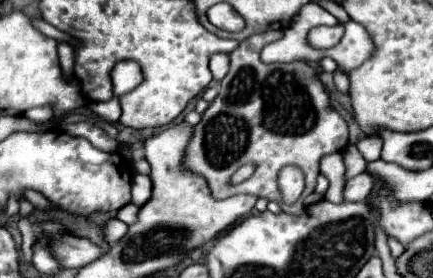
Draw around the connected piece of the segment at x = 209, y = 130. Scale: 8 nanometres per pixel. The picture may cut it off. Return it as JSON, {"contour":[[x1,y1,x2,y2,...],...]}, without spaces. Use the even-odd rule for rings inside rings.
{"contour":[[263,31,251,35,229,53,229,73,221,81,219,95,193,131,185,167,203,175,217,199,235,193,251,193,269,201,283,201,277,177,285,165,295,165,305,173,305,191,293,205,281,203,281,209,291,215,301,215,305,211,303,199,315,191,319,159,347,145,347,123,329,105,329,95,309,63,303,61,303,75,297,75,297,63,265,65,259,59,261,49,269,43,273,43,273,39,269,39,269,31],[245,163,257,165,253,177,243,187,231,187,231,175]]}

